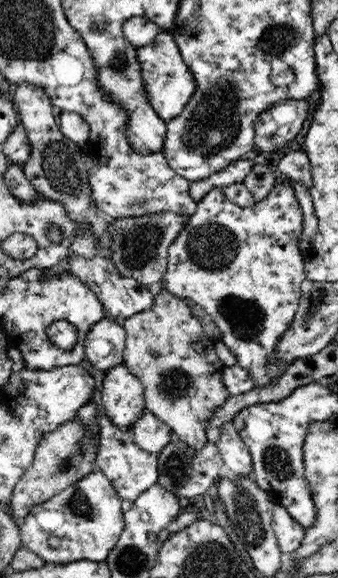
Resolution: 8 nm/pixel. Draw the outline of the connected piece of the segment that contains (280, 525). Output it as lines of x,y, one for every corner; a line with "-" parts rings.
276,503
273,508
272,528
276,534
280,549
285,555
296,551
305,536
305,527
294,521
293,517
280,504

